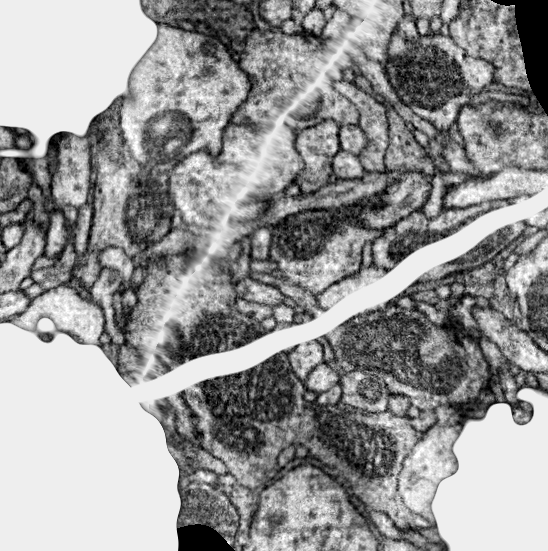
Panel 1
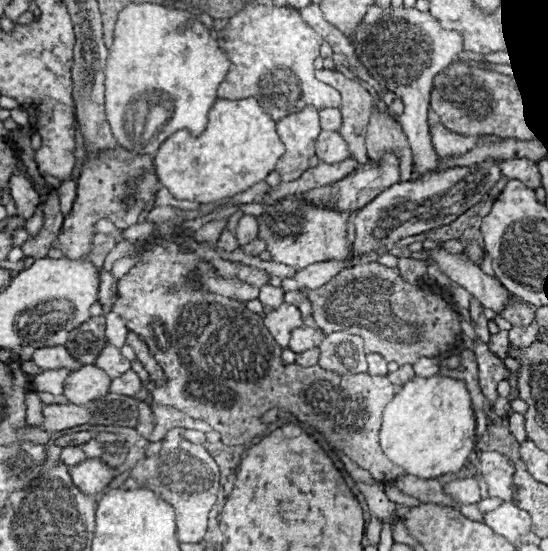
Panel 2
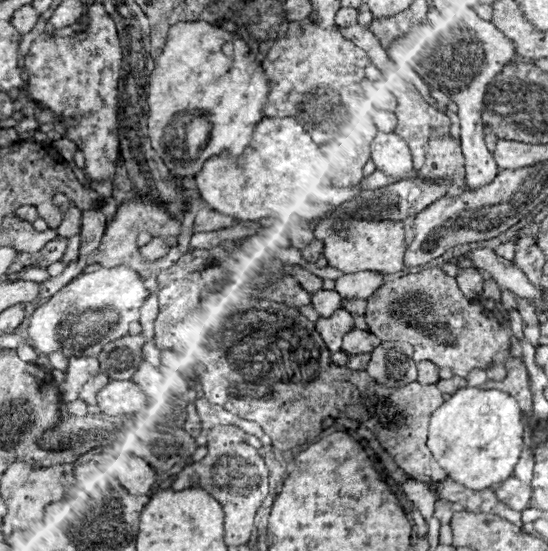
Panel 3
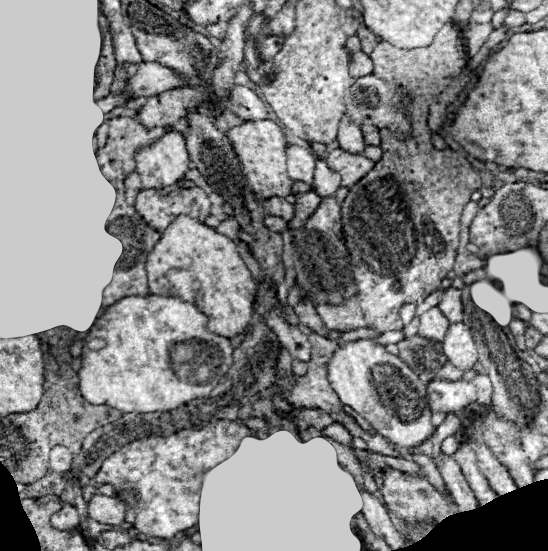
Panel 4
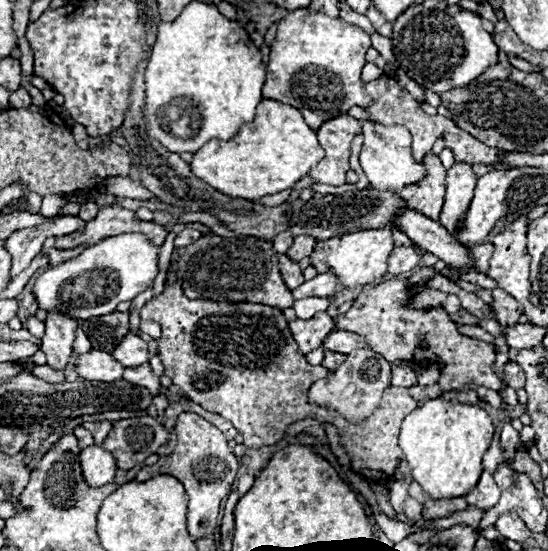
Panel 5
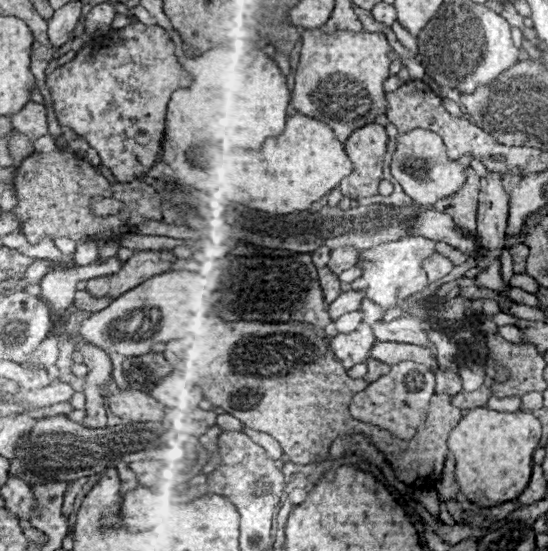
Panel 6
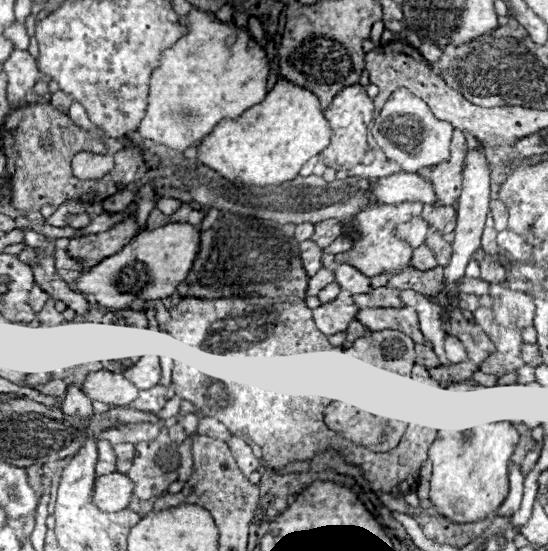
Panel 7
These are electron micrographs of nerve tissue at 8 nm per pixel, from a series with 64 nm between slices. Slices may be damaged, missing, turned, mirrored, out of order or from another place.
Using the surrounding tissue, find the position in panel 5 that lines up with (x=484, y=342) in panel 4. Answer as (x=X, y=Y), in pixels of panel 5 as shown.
(x=99, y=391)

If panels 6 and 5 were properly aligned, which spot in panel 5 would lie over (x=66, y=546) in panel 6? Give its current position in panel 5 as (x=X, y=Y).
(x=18, y=502)

